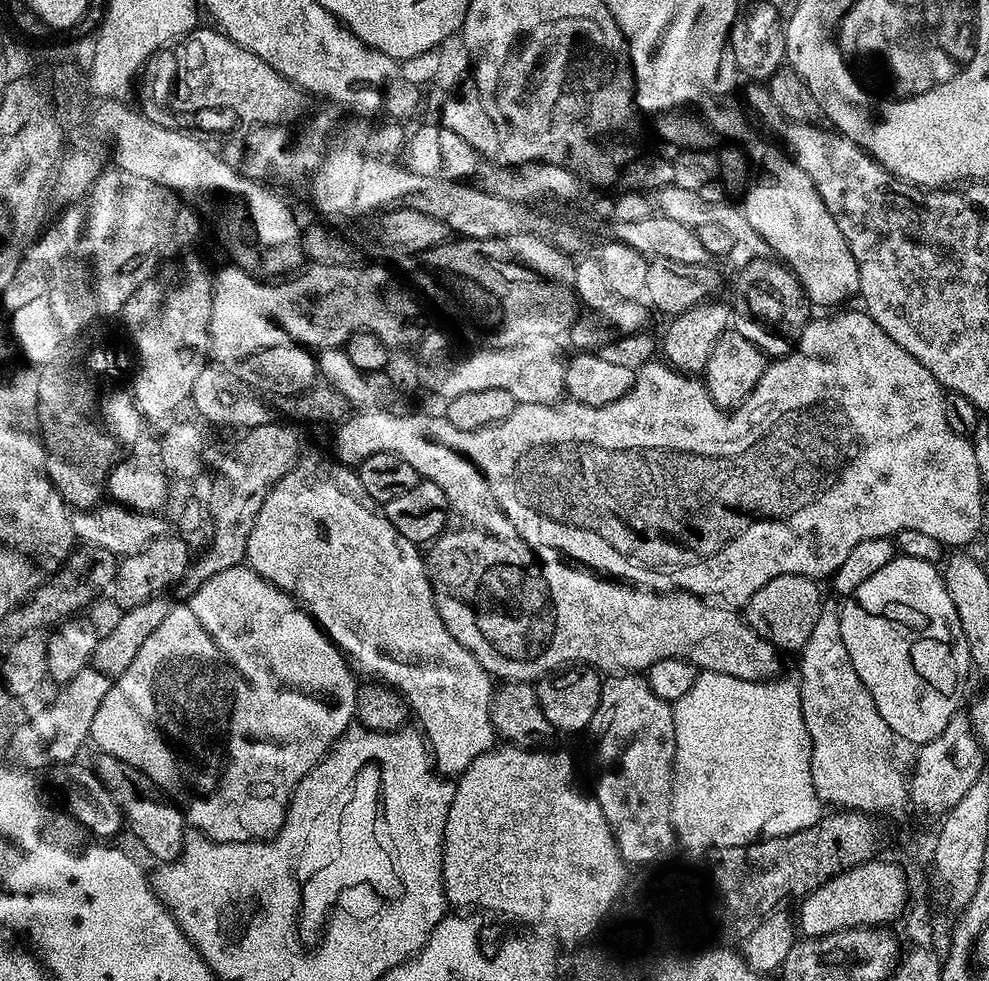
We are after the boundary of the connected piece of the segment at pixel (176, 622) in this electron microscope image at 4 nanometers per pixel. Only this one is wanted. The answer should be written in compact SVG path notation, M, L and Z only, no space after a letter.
M247 566L227 568L222 574L214 574L201 588L197 588L179 604L173 603L172 609L162 618L158 630L142 642L134 662L110 686L110 694L102 698L98 714L94 714L91 743L100 747L105 756L113 756L136 768L151 778L161 792L167 794L184 814L185 821L192 824L197 833L203 834L217 844L237 844L247 840L271 840L284 824L288 813L288 802L292 792L322 762L336 741L353 727L356 717L356 690L358 676L337 644L316 625L315 620L305 612L292 597L287 596L278 586L266 582L259 574Z

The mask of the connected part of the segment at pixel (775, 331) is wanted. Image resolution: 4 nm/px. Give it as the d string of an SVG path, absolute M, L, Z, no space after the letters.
M753 256L745 261L736 276L730 297L734 330L742 338L754 342L765 357L787 356L795 348L801 330L808 325L808 295L794 273L779 259Z

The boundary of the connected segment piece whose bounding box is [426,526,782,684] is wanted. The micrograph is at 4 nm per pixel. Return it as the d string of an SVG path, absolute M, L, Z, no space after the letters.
M453 527L437 536L431 547L427 549L427 551L429 550L426 552L428 580L432 583L434 602L438 606L438 614L442 614L442 622L446 626L446 630L450 630L450 634L454 634L454 638L458 638L458 642L462 642L462 646L466 646L466 650L470 650L470 654L474 654L474 658L478 658L478 662L488 671L489 676L497 681L532 684L569 666L591 666L601 674L640 674L650 666L654 666L654 662L662 662L664 658L689 660L697 670L730 674L730 678L742 678L743 680L774 680L781 675L780 659L782 656L778 649L770 642L766 642L766 638L762 638L756 633L745 622L739 611L733 610L723 603L709 602L707 599L694 596L690 592L678 591L657 594L635 584L621 582L603 574L597 575L595 571L569 562L552 548L537 548L533 552L533 549L529 548L527 544L520 543L519 540L502 540L480 528L459 527L456 529Z

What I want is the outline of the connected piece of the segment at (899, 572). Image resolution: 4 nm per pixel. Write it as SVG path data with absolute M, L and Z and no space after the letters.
M897 555L895 560L886 562L882 570L877 570L870 579L858 586L852 597L843 601L840 608L840 625L842 626L842 642L846 642L846 650L850 653L850 662L854 662L854 670L858 670L858 678L870 690L870 698L874 698L874 706L878 706L878 714L882 714L882 722L890 726L893 737L909 740L913 746L930 744L931 740L942 734L946 724L956 712L961 711L960 695L964 692L964 683L970 673L966 634L962 634L962 622L958 622L958 610L954 610L954 601L950 598L950 590L946 590L941 569L930 561L920 561L918 558Z

